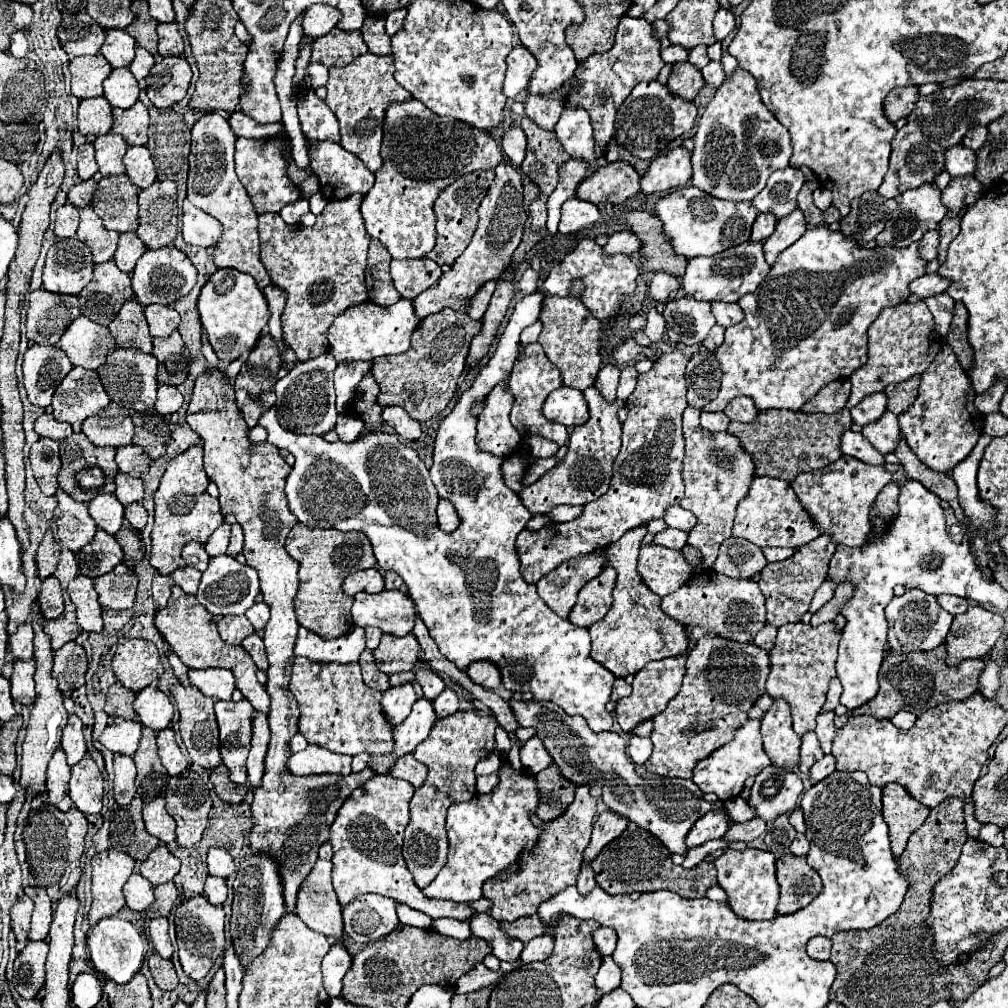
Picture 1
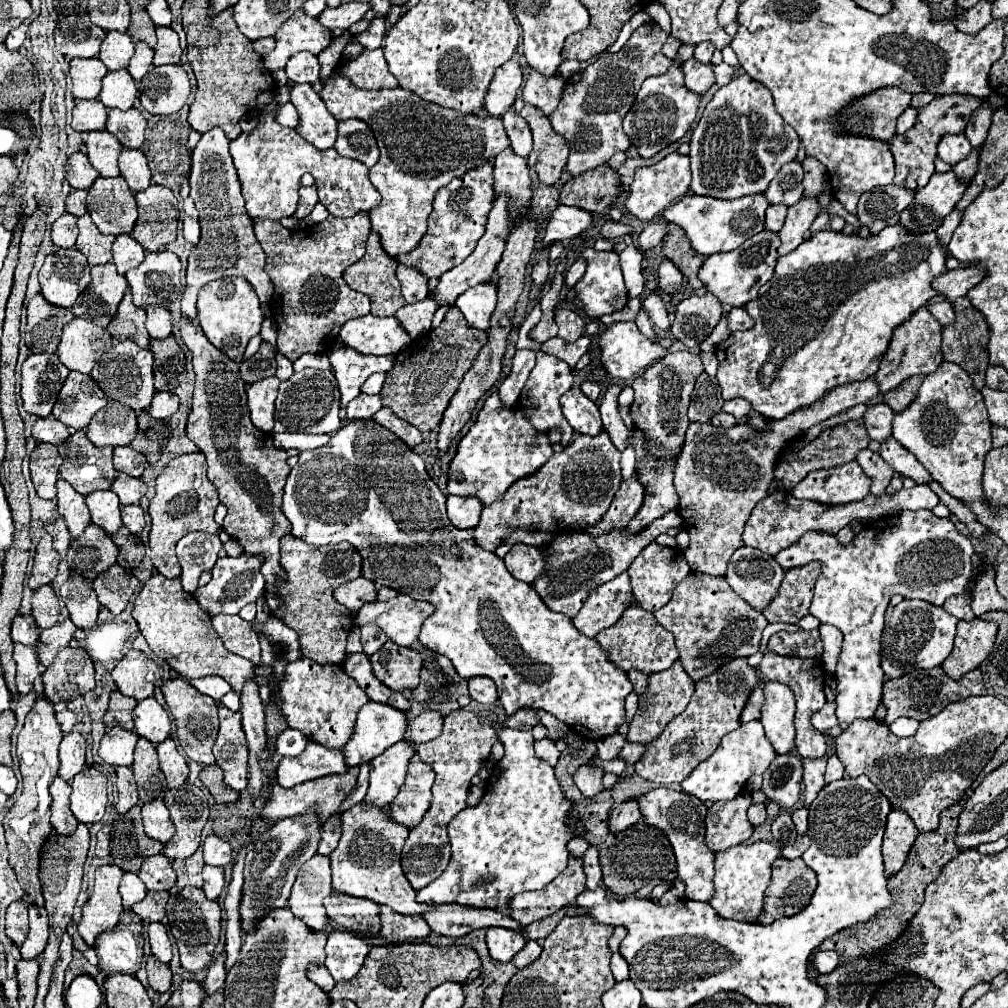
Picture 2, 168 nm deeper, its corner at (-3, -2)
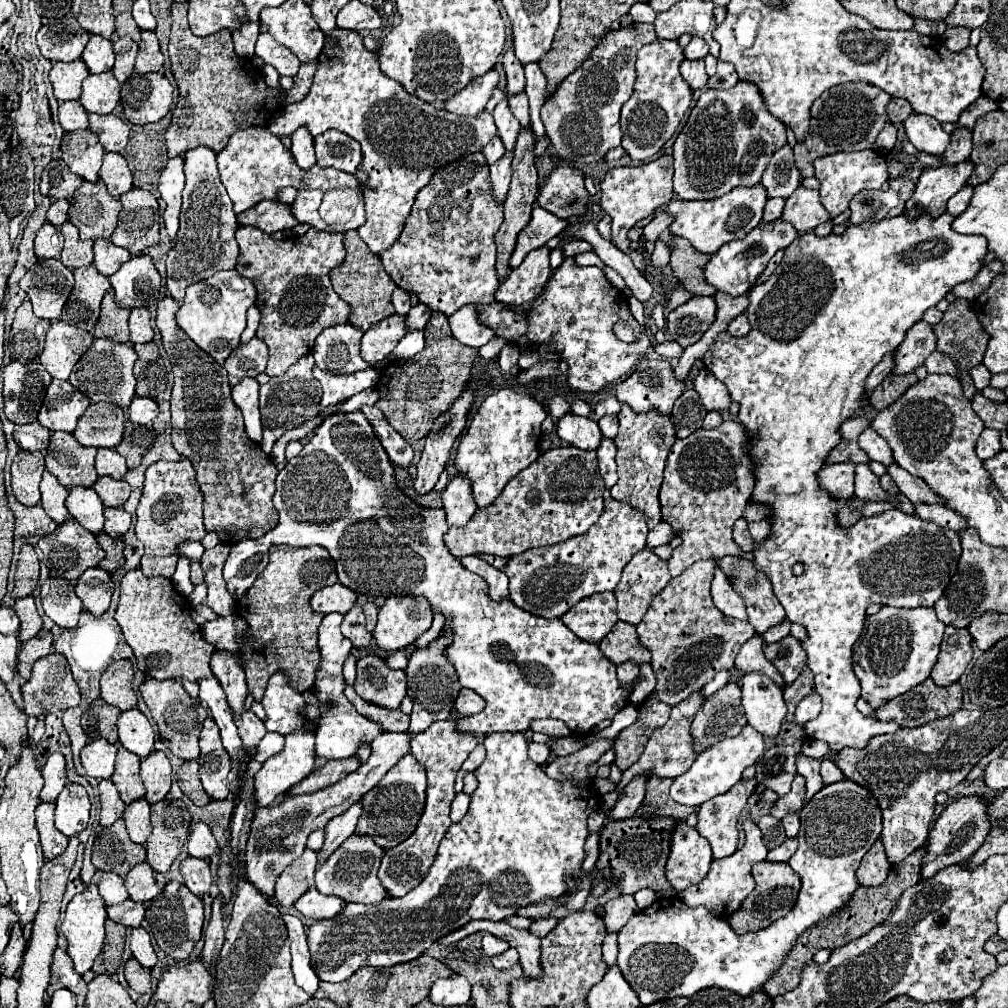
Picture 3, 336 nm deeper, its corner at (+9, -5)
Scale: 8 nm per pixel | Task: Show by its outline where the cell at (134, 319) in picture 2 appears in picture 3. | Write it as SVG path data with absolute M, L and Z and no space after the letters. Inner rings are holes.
M109 289L101 303L101 315L95 325L93 335L99 339L111 339L117 343L129 343L129 327L127 327L129 311L117 307L113 289Z

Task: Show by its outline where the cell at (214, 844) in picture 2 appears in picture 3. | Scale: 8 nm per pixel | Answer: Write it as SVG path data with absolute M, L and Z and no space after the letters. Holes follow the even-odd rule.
M197 823L193 827L187 841L187 849L189 849L189 855L197 859L209 859L217 851L217 841L205 823Z

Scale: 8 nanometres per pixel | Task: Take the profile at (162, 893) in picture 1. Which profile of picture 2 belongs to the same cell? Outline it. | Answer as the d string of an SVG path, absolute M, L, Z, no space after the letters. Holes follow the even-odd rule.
M147 892L147 896L137 902L131 910L147 922L161 922L161 918L165 916L165 904L167 904L169 892Z

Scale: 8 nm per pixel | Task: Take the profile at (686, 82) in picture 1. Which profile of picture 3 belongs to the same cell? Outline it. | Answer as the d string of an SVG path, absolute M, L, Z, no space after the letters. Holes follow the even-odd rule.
M683 59L683 63L681 63L681 75L683 75L685 83L687 83L693 91L703 89L705 83L707 83L707 79L709 79L709 75L705 73L703 59L699 59L699 61L687 61L687 59Z

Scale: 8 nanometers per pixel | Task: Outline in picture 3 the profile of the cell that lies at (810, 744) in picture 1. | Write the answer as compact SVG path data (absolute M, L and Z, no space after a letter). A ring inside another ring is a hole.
M797 775L791 791L779 797L777 803L771 807L771 815L775 819L783 819L787 813L797 813L803 807L803 801L805 801L805 777Z

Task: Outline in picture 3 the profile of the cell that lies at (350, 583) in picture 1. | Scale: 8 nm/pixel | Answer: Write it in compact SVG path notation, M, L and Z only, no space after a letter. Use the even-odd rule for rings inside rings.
M341 583L325 587L311 597L311 607L319 613L347 613L357 603L357 593Z

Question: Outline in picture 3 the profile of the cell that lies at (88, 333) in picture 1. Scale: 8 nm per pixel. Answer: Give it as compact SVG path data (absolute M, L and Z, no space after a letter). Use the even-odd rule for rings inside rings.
M51 321L41 363L51 373L51 377L69 379L75 363L93 345L93 341L95 337L87 331L71 327L63 321Z

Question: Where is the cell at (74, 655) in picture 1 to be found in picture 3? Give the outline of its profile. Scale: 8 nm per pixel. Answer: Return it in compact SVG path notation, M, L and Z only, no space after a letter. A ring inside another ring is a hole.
M51 653L47 657L35 661L31 677L21 687L21 693L23 693L23 699L25 699L25 713L35 715L35 717L45 717L45 715L55 713L55 711L65 711L69 707L79 705L79 701L81 701L81 693L79 693L77 681L73 679L69 663L59 653Z

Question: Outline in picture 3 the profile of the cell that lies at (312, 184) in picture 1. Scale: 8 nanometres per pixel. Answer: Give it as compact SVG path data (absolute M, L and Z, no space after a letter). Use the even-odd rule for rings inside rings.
M261 201L251 211L241 213L237 217L237 221L239 221L239 225L259 227L265 233L291 229L291 227L297 225L297 221L295 221L295 217L291 213L291 205L281 203L281 201Z

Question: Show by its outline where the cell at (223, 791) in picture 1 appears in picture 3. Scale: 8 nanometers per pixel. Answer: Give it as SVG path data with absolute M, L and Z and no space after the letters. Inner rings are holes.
M187 761L183 763L183 767L177 771L177 783L181 787L181 791L199 807L207 805L211 801L211 797L207 797L205 789L201 787L199 781L199 763L197 761Z

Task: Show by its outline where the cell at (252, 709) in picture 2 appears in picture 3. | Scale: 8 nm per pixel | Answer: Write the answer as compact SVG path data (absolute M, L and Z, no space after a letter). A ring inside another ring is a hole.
M215 651L211 659L211 669L225 689L229 707L235 715L245 713L245 697L247 697L247 681L243 667L237 665L231 651Z

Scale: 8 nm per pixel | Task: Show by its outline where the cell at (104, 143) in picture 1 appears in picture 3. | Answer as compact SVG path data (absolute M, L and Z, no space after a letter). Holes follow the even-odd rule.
M71 131L65 133L61 143L61 159L69 165L69 169L83 177L85 181L97 181L101 169L101 157L105 149L91 131Z

